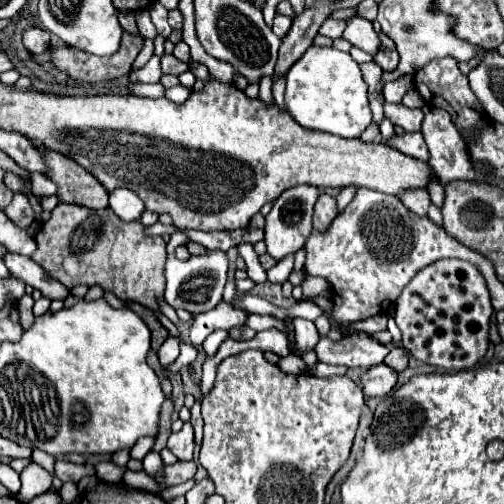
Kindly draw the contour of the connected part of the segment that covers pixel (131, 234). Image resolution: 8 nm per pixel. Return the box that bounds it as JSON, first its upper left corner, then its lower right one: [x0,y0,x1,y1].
[31,202,167,310]

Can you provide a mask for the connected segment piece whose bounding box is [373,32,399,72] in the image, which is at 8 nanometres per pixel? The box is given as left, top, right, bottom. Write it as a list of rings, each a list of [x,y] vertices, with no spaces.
[[[383,32],[379,34],[379,42],[381,42],[381,46],[379,46],[379,50],[377,50],[377,54],[375,54],[373,60],[385,72],[393,72],[397,68],[397,64],[399,64],[399,54],[395,52],[395,42],[391,42],[389,36],[383,36]]]

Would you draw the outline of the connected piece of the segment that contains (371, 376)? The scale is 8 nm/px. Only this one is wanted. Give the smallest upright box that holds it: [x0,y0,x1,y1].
[359,364,397,400]

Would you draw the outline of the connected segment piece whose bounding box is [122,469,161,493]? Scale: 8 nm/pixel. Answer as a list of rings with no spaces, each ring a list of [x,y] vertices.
[[[127,469],[122,482],[128,486],[144,489],[151,493],[159,493],[161,491],[156,481],[143,470],[132,471]]]

